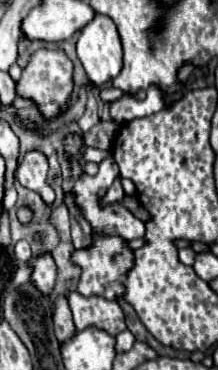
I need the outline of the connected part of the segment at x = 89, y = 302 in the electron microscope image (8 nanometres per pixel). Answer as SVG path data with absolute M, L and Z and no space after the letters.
M70 291L68 305L72 309L76 329L84 329L84 325L96 325L112 335L118 335L126 329L124 313L116 301L98 295L84 297L78 291Z

